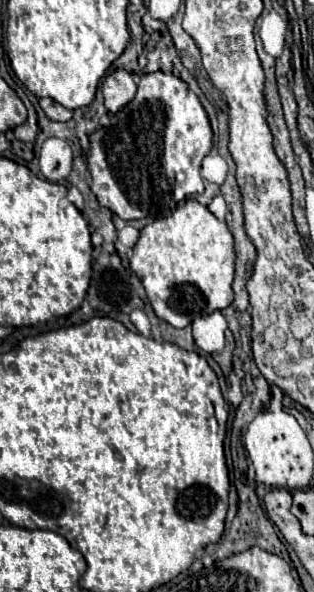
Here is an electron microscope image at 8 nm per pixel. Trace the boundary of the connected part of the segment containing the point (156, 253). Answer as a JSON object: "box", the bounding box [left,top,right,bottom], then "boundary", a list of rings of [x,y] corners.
{"box":[131,199,233,329],"boundary":[[[187,199],[166,217],[157,218],[141,229],[139,241],[133,247],[131,269],[141,279],[147,299],[159,319],[165,319],[169,325],[181,329],[187,327],[195,317],[209,315],[213,311],[221,311],[233,301],[233,235],[225,221],[219,221],[207,207],[203,207],[195,199]]]}

